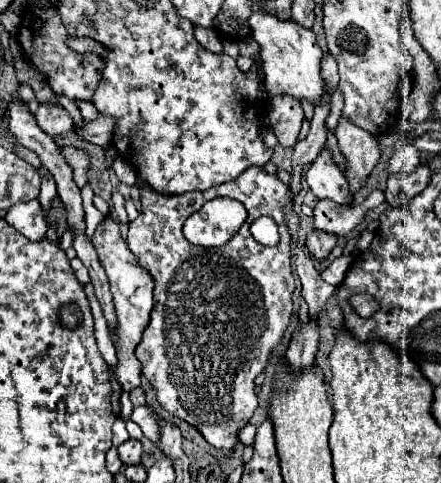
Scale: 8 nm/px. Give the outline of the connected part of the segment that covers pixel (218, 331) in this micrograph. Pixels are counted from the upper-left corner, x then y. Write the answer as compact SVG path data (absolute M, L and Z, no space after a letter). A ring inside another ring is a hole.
M259 166L247 168L233 182L213 188L215 196L227 196L239 200L247 208L247 219L237 234L219 248L219 256L207 256L205 248L193 246L183 236L183 222L197 212L209 192L189 192L189 194L157 194L149 186L139 186L141 192L141 214L129 224L127 244L135 254L139 264L155 280L155 308L151 312L151 322L143 332L143 338L135 350L137 360L143 366L143 374L149 378L151 386L157 392L161 406L175 414L177 418L195 426L205 440L229 454L237 442L239 430L249 422L257 408L257 396L253 390L253 380L265 372L273 350L281 344L283 334L291 322L293 314L293 290L295 280L291 274L291 232L285 222L287 208L293 206L289 186L281 184L277 176L267 174ZM269 216L277 222L281 240L277 246L269 248L259 242L249 232L249 226L255 218Z

